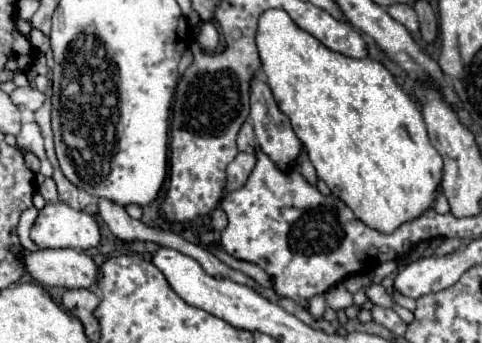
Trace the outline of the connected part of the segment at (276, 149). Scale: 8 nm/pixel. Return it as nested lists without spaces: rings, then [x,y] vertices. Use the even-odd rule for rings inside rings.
[[[258,71],[252,81],[250,81],[250,119],[252,119],[252,125],[254,125],[254,133],[256,133],[256,139],[258,139],[258,145],[260,149],[280,167],[280,169],[288,169],[288,165],[296,163],[300,151],[302,151],[302,143],[300,139],[296,137],[296,133],[292,131],[290,127],[290,121],[288,117],[278,109],[272,93],[270,93],[270,87],[266,83],[266,77],[262,71]]]

